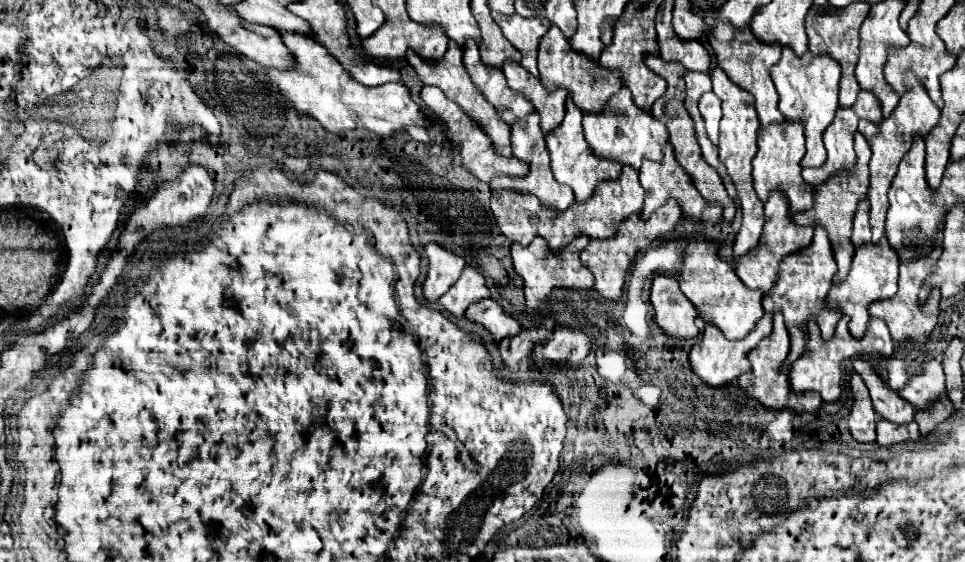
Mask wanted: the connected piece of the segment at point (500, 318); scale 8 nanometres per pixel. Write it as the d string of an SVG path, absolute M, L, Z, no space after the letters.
M494 299L476 301L474 305L468 307L466 317L474 323L484 325L498 341L504 337L512 337L522 329L520 321L516 321L510 313L506 313L502 305L498 305Z

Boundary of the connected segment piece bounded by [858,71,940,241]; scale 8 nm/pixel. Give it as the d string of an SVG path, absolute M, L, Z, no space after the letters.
M912 71L904 73L904 85L906 85L906 91L900 97L900 103L892 111L890 117L882 119L880 123L872 123L872 121L862 119L860 125L858 125L858 131L868 139L870 147L872 147L870 191L868 191L872 241L878 241L882 237L882 233L884 233L884 221L886 221L886 211L888 211L888 189L890 189L892 179L894 179L894 175L898 171L898 163L908 153L908 149L910 149L910 145L914 141L914 133L920 133L924 137L940 121L940 109L938 109L938 105L930 99L928 91L924 91L924 85L916 79L916 75Z

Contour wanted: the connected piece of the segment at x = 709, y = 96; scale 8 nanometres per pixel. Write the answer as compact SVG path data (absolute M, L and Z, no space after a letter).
M706 93L702 99L700 99L700 113L706 121L706 131L708 131L708 137L712 139L712 143L716 145L718 143L718 121L722 117L722 111L720 111L720 99L714 97L714 93Z

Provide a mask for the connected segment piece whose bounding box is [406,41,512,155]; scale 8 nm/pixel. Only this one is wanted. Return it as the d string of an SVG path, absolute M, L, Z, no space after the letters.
M450 41L448 53L442 59L438 59L438 61L422 59L414 51L408 51L406 53L406 61L414 67L414 71L418 73L418 77L422 79L424 85L436 85L436 87L440 87L448 99L452 99L452 101L456 101L460 105L460 109L466 109L468 115L476 117L476 121L482 125L482 129L486 129L486 133L492 137L494 147L496 147L496 153L500 153L500 155L512 155L512 149L510 149L510 127L496 113L496 109L484 99L482 91L472 83L466 67L462 63L462 47L456 41Z

